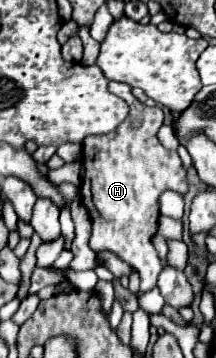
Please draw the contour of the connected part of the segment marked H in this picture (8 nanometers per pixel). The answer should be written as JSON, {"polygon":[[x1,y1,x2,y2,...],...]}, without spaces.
{"polygon":[[110,82,110,92,120,96,130,112,116,128,116,132,108,132,104,136,86,136,82,144,84,160,84,186,80,188,82,204,88,208,92,218,92,250,110,250,126,260,140,274,140,288,136,296,156,288,156,278,160,274,162,262,152,244,152,238,158,232,160,218,160,194,166,190,174,190,180,196,188,192,186,168,182,166,176,152,160,146,156,138,158,128,162,126,164,112,154,106,148,108,140,100,136,100,128,88,128,84]]}

